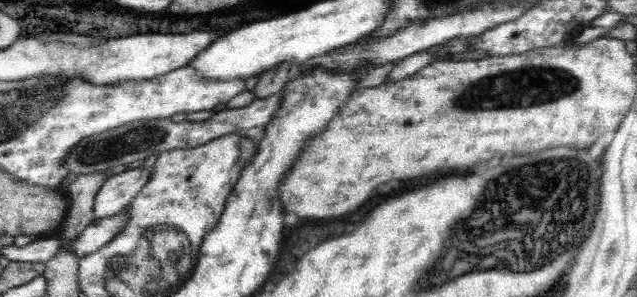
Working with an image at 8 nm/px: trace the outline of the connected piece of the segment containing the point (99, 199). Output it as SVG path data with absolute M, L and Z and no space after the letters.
M139 167L128 169L121 174L117 172L109 177L95 196L95 219L116 215L121 209L129 207L133 198L137 198L141 190L147 186L151 176L153 167Z

